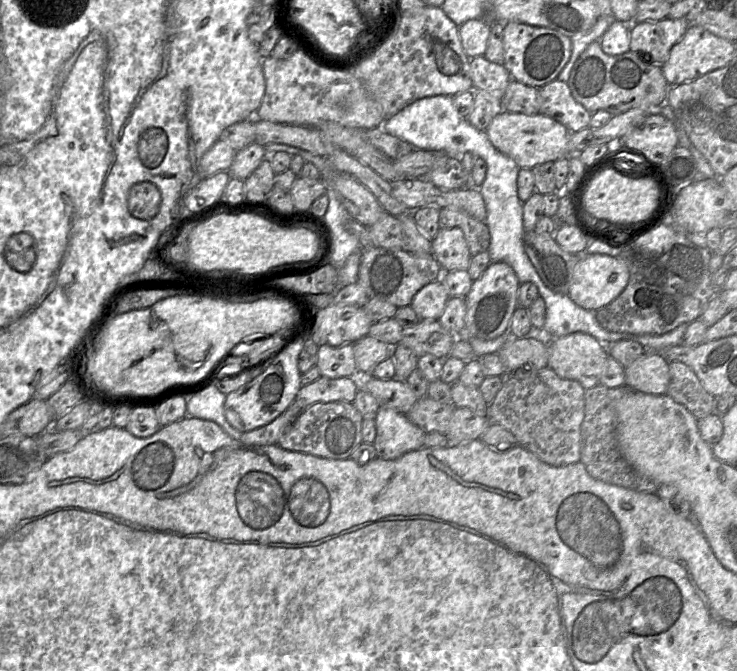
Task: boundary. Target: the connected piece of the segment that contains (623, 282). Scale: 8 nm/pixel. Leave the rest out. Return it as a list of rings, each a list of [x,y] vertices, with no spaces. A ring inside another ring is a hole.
[[[583,253],[573,269],[568,296],[583,309],[597,311],[616,299],[627,286],[629,270],[620,256]]]

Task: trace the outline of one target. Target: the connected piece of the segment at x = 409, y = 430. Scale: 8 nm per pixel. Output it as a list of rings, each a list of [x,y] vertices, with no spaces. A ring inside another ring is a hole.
[[[379,408],[375,416],[377,457],[394,460],[405,453],[424,447],[426,433],[413,424],[406,414],[390,408]]]

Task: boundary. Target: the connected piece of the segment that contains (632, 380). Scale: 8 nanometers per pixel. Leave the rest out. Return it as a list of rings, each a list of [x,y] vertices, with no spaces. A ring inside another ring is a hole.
[[[646,351],[624,369],[625,385],[642,393],[664,395],[670,383],[669,362],[658,352]]]

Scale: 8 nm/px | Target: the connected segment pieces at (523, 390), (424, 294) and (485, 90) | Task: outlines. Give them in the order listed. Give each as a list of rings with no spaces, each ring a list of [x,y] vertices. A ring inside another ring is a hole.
[[[546,367],[535,372],[507,372],[501,376],[502,387],[497,393],[494,401],[488,405],[488,418],[491,424],[498,424],[510,431],[517,439],[518,446],[524,447],[526,450],[535,455],[544,463],[561,467],[574,464],[581,459],[581,425],[585,415],[585,389],[581,384],[574,380],[563,379],[559,377],[551,368]]]
[[[435,280],[422,287],[410,304],[420,320],[438,320],[450,295],[441,280]]]
[[[484,56],[470,59],[472,90],[490,96],[500,103],[512,80],[503,64],[488,61]]]

